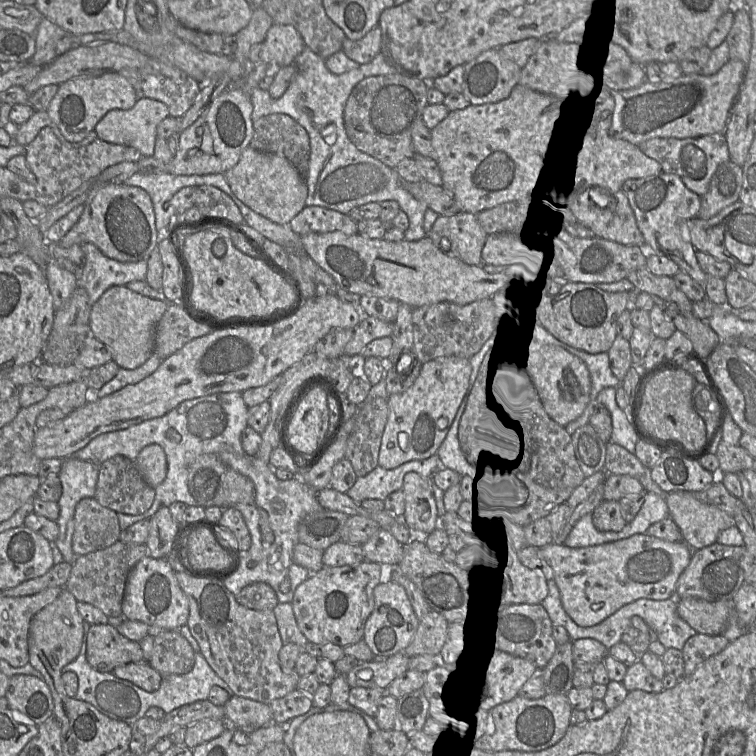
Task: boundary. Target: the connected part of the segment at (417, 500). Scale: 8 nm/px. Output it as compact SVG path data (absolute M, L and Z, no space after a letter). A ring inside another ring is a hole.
M411 471L405 474L402 487L405 498L403 523L409 530L420 530L428 534L436 528L438 517L429 479Z

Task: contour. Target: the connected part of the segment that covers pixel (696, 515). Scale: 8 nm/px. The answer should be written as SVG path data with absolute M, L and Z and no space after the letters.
M670 492L665 494L665 502L683 541L693 550L712 545L721 531L735 526L732 516L699 501L691 492Z

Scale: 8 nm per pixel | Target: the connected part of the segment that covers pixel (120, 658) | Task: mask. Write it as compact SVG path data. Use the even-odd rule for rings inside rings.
M108 623L90 626L86 659L101 673L111 673L121 665L145 662L140 644L121 635Z

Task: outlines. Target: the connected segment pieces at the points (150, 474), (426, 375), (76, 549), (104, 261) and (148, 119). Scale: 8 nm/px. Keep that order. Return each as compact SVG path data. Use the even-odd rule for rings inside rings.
M158 444L145 446L139 452L134 464L144 481L154 489L166 477L167 460L165 452Z
M440 357L423 363L419 376L408 389L389 395L389 414L381 438L378 465L393 469L404 462L424 460L436 454L468 390L469 377L469 359Z
M83 498L75 507L72 549L76 556L83 556L110 547L120 540L118 514L103 507L94 498Z
M90 242L83 243L81 248L85 254L85 264L79 272L79 286L87 291L91 307L111 286L146 281L147 260L120 262L107 257Z
M143 97L127 110L113 109L97 123L97 138L112 144L130 146L137 149L143 156L154 156L158 124L169 114L168 106L158 100Z

